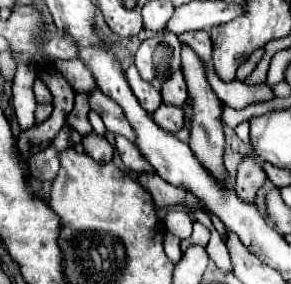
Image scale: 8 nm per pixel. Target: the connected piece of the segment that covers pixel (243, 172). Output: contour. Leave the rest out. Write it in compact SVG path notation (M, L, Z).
M252 153L248 157L244 157L238 165L238 175L236 175L236 193L240 195L240 199L244 201L254 201L256 191L266 183L266 173L262 169L262 163L258 161L258 157Z

